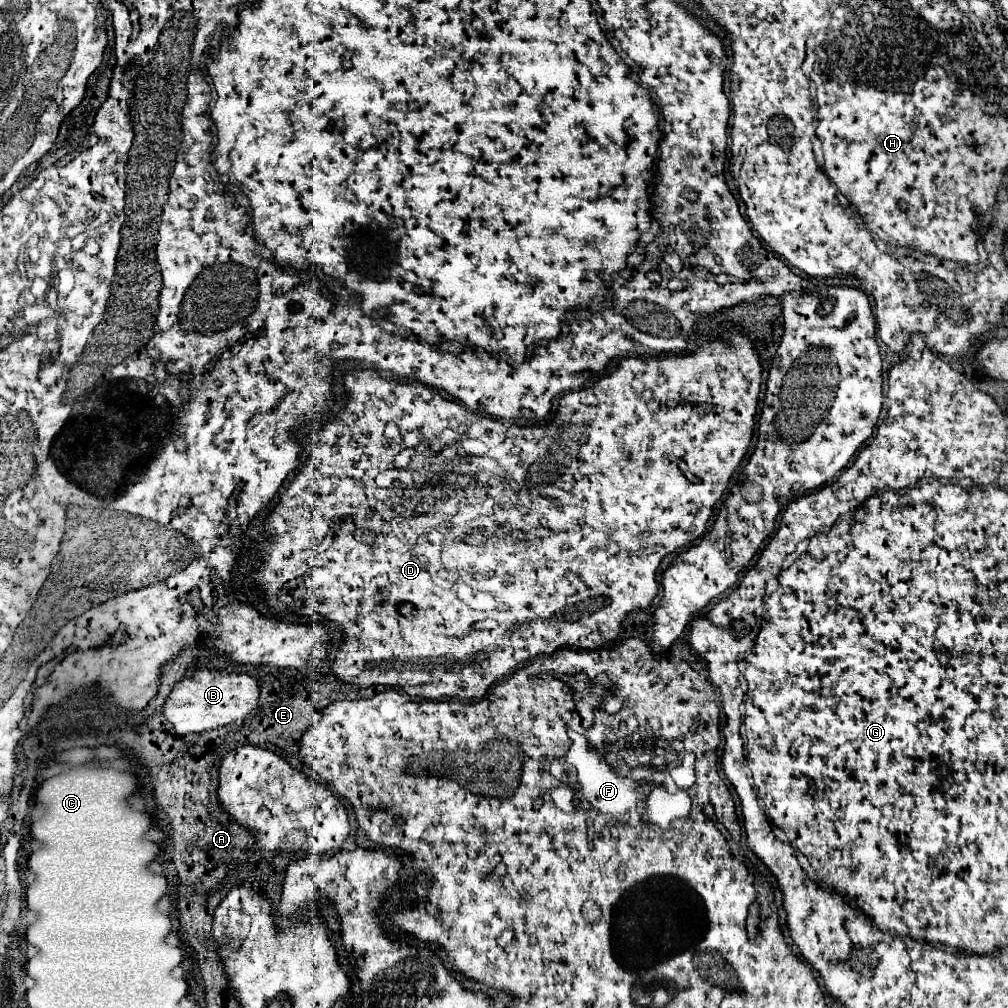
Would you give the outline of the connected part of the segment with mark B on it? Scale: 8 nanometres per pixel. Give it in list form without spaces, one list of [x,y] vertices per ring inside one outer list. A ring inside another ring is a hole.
[[[200,669],[190,679],[182,679],[174,685],[170,697],[166,699],[164,715],[174,725],[178,735],[200,733],[244,721],[258,707],[258,699],[260,689],[254,677],[246,673],[220,673]]]

